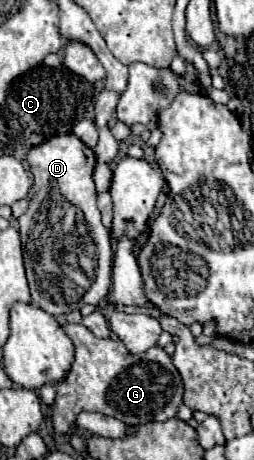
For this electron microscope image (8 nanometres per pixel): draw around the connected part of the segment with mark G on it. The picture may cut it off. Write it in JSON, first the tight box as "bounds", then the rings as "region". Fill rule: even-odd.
{"bounds":[52,322,184,436],"region":[[[64,322],[62,330],[70,336],[70,340],[76,346],[76,360],[72,364],[70,374],[60,384],[56,384],[58,392],[56,392],[56,402],[52,406],[52,426],[54,426],[56,434],[60,434],[60,436],[70,434],[72,428],[76,426],[76,416],[82,410],[102,412],[102,414],[118,418],[118,420],[122,420],[130,426],[148,424],[148,422],[164,422],[164,420],[176,418],[178,406],[182,404],[184,384],[182,384],[182,378],[180,378],[178,370],[172,364],[172,358],[166,354],[166,350],[162,346],[154,346],[154,348],[146,350],[144,354],[130,354],[126,350],[126,346],[122,344],[122,340],[118,340],[118,338],[96,338],[82,324]]]}

